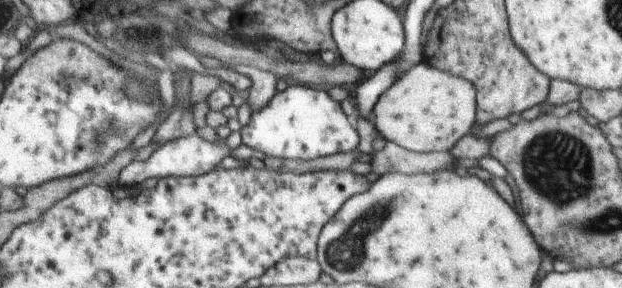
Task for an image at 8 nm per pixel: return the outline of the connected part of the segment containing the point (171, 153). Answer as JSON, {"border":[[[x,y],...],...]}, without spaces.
{"border":[[[190,131],[190,136],[174,139],[157,148],[143,163],[133,162],[129,164],[121,172],[120,185],[141,185],[143,181],[147,181],[147,177],[160,179],[169,176],[178,178],[202,176],[211,170],[215,170],[215,166],[219,165],[229,155],[229,151],[229,147],[223,139],[209,143]]]}

